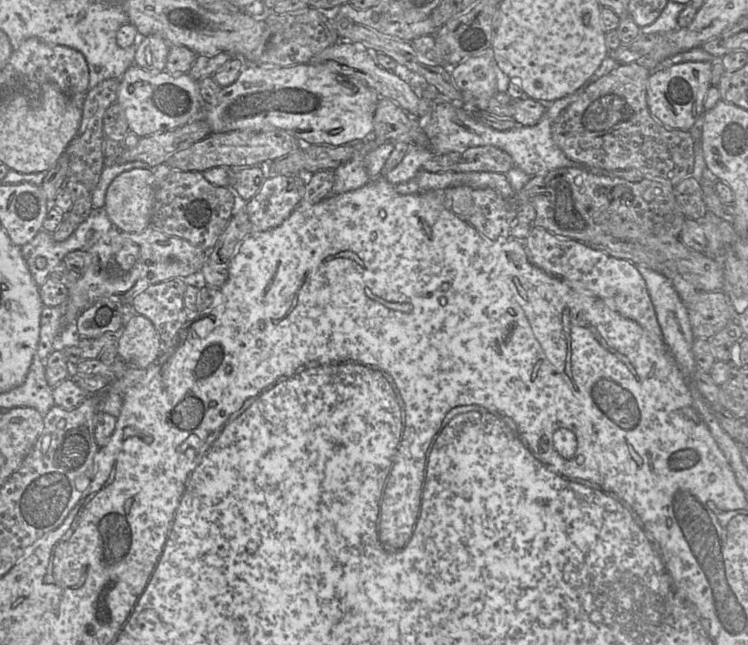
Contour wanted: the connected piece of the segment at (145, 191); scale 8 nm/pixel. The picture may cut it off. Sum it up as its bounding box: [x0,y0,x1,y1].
[104,169,153,233]

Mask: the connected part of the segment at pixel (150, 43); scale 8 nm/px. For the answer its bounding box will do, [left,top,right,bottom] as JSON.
[135,36,171,72]

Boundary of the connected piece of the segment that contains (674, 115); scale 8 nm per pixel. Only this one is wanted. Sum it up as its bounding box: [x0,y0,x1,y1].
[647,62,712,131]

